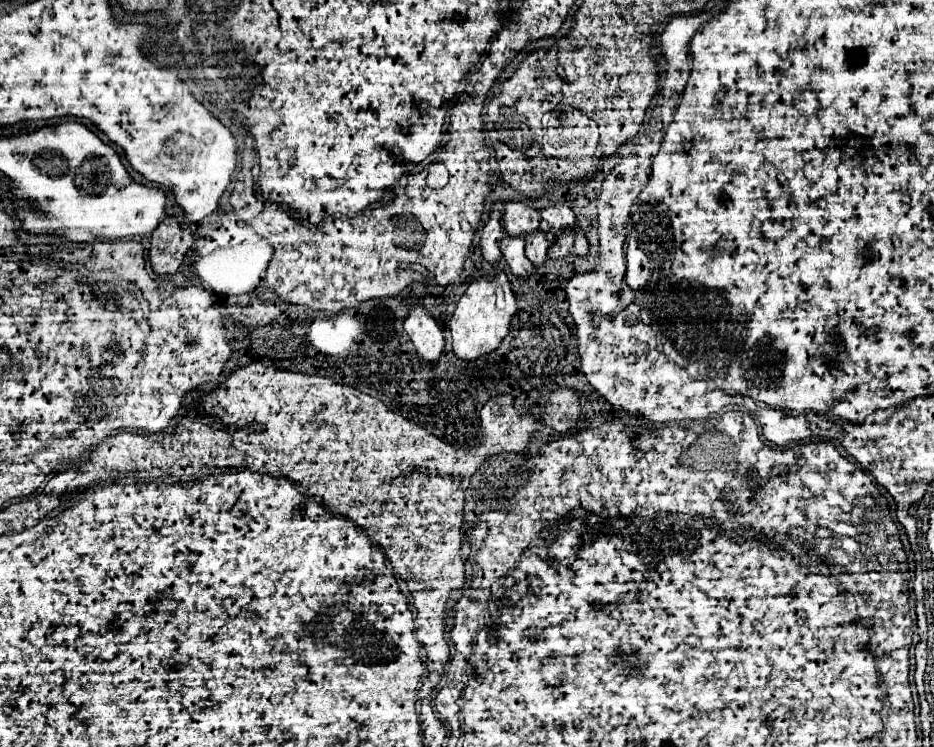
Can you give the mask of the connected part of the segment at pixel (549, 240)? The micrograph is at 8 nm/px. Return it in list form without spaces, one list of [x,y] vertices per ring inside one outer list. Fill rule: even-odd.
[[[537,230],[535,234],[527,236],[525,238],[525,254],[527,258],[535,264],[535,266],[541,266],[545,264],[547,260],[547,250],[555,244],[555,236],[551,232],[543,232],[543,230]]]

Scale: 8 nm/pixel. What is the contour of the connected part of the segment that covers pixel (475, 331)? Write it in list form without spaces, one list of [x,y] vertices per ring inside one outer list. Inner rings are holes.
[[[501,272],[495,278],[479,278],[469,284],[467,292],[461,296],[455,314],[451,318],[451,344],[459,360],[473,362],[499,348],[509,332],[511,318],[517,312],[515,294],[507,276]]]

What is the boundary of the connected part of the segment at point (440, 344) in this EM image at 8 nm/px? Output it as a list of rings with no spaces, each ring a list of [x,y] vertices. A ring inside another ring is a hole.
[[[413,306],[405,320],[405,332],[415,344],[419,358],[425,364],[437,364],[445,350],[445,338],[439,324],[425,312],[423,306]]]

